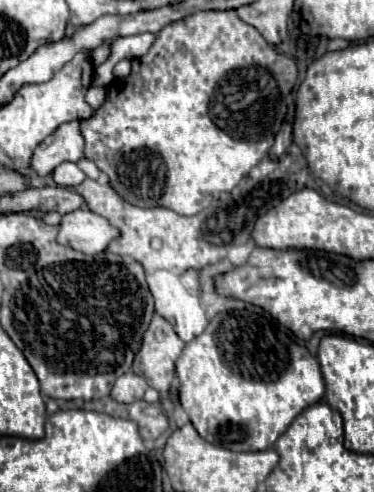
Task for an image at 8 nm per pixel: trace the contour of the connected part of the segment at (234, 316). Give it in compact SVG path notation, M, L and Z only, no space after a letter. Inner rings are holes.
M235 310L217 314L205 332L185 344L175 362L181 380L179 396L191 424L199 436L215 446L235 452L267 450L289 428L289 424L311 404L319 402L325 392L325 382L315 356L305 346L299 346L287 328L279 326L267 312Z

